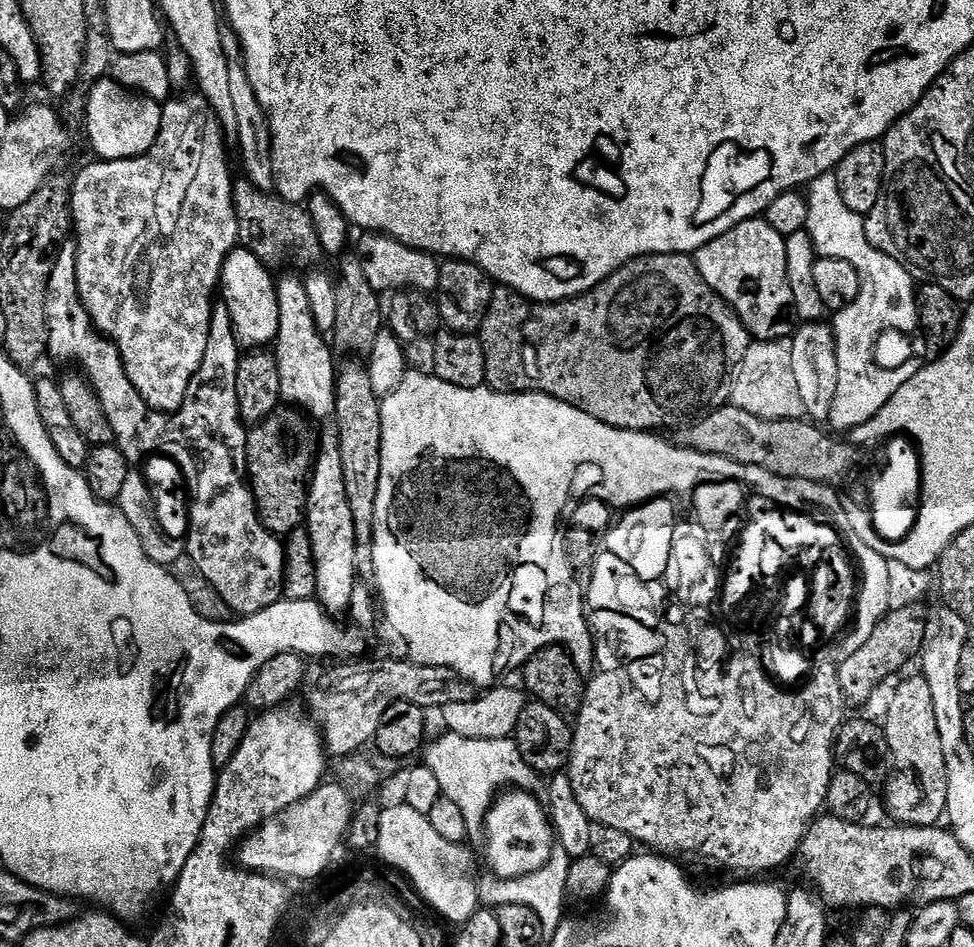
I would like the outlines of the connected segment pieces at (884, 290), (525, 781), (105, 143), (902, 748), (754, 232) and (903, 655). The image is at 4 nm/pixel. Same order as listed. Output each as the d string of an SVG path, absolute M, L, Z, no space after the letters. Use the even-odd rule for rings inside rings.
M835 175L820 176L806 188L808 201L808 236L814 242L817 257L842 258L858 270L860 293L846 310L835 313L830 327L836 336L838 354L838 390L834 394L837 406L860 404L864 414L874 414L894 398L894 394L922 367L922 360L908 356L901 364L887 368L888 360L880 356L885 352L896 360L904 352L904 340L900 336L915 333L917 285L912 275L899 262L874 247L866 238L865 217L854 214L838 190Z
M443 733L444 736L429 743L426 765L434 772L443 792L443 799L454 802L466 818L469 833L480 834L484 831L484 820L492 808L496 797L508 790L535 789L538 774L526 764L525 758L513 737L506 739L466 739L461 735Z
M111 78L97 80L86 92L86 107L83 119L88 120L88 140L101 160L129 160L146 154L160 133L162 114L161 101L152 100L138 92L123 88Z
M922 674L904 678L895 701L883 722L892 755L893 773L888 777L888 812L895 823L910 828L930 828L945 819L946 757L942 754L942 738L938 738L938 721L934 718L934 697Z
M757 218L734 226L694 254L702 278L736 311L749 337L756 340L787 340L794 332L785 239L774 226Z
M918 603L906 606L902 610L889 611L866 644L855 650L844 663L837 667L844 701L849 707L863 707L886 677L892 673L901 673L902 668L915 655L917 657L921 653L927 640L930 616L930 612L927 612L924 607L923 603Z

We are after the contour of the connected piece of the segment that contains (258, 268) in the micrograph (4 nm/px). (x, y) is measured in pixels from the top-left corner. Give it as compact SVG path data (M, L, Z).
M237 246L226 258L220 275L218 292L222 303L228 307L236 340L244 350L267 349L278 334L276 280L268 272L271 272L269 265L263 264L257 256L250 254L250 250Z

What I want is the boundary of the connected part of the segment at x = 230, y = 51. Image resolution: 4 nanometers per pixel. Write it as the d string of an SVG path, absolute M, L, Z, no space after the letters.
M224 30L222 50L226 50L226 58L230 62L230 91L232 91L234 111L238 117L238 134L235 139L237 143L240 143L240 160L244 163L243 175L258 190L271 194L275 193L276 183L274 182L270 122L266 118L266 110L262 110L262 102L258 102L258 94L254 94L254 86L250 86L248 66L244 63L244 51L235 32Z

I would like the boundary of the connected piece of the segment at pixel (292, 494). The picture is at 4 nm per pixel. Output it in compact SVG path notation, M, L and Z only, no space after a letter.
M279 406L248 433L249 469L268 468L268 500L259 501L260 520L268 532L281 538L286 538L306 520L310 473L318 451L318 432L316 436L312 427L313 421L305 413L291 406Z

